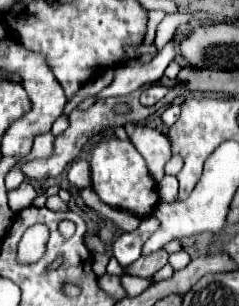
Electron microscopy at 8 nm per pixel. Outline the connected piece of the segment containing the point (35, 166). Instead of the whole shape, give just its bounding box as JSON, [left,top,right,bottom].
[22,90,172,180]

